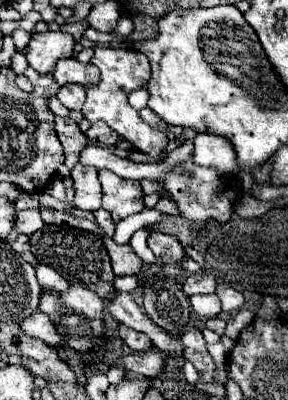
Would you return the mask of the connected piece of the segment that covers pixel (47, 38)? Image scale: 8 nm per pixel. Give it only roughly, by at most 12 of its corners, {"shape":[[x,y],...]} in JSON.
{"shape":[[62,31],[30,35],[26,59],[52,73],[60,57],[72,57],[74,37]]}

